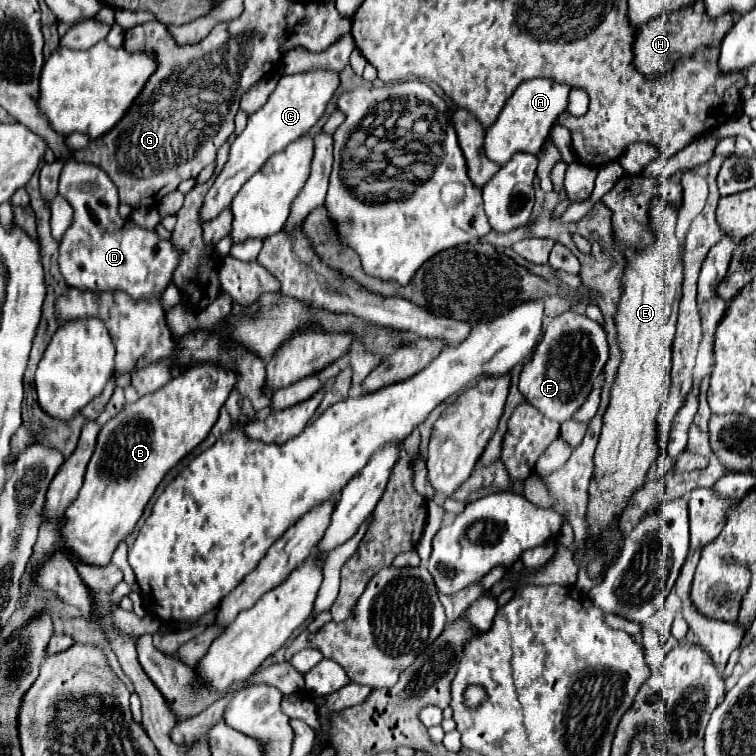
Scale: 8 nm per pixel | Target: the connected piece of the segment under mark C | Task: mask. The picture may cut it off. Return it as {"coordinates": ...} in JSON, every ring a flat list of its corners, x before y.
{"coordinates":[[315,70,315,72,301,72,301,74,291,74,291,76,281,76,275,92,269,96,267,104,253,112,247,118,247,126,241,134,231,144,229,158,217,176,215,184,209,188,205,194,205,202,199,210,199,222,211,222,217,218,225,208,231,206,231,200,239,192,239,188,277,152,283,152,291,142,301,138,303,134,309,132,317,124,317,120,323,116,327,102,331,100,333,92,339,86,339,75,327,70]]}

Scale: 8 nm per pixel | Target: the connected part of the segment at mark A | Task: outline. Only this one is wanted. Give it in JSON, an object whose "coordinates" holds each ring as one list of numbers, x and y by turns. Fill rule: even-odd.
{"coordinates":[[531,78,521,82,511,98,505,102,495,124,489,126,485,132,485,156,497,166,505,166,515,152,529,152,537,156,557,116,567,110,569,90,569,86,557,84,549,78]]}

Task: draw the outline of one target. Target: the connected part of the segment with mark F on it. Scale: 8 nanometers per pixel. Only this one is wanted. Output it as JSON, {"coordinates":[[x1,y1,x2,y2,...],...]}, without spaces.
{"coordinates":[[563,312,547,326,543,340,539,342,529,364,519,374,519,392,535,408,545,412,551,420,569,420,587,400,593,390,593,382,601,376,609,358,607,334,601,324,577,312]]}

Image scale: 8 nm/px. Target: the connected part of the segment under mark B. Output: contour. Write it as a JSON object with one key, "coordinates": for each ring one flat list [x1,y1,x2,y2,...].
{"coordinates":[[203,364,201,368,187,368,173,376,173,380,169,380,157,392,141,396,133,404,125,404,117,416,103,424,97,436,95,452,85,472,83,488,77,500,65,510,65,524,61,526,61,548,83,564,107,566,117,546,133,532,145,504,151,500,163,476,205,440,211,426,217,422,219,410,225,404,235,382,237,376,233,376,229,368,209,368,209,364]]}

